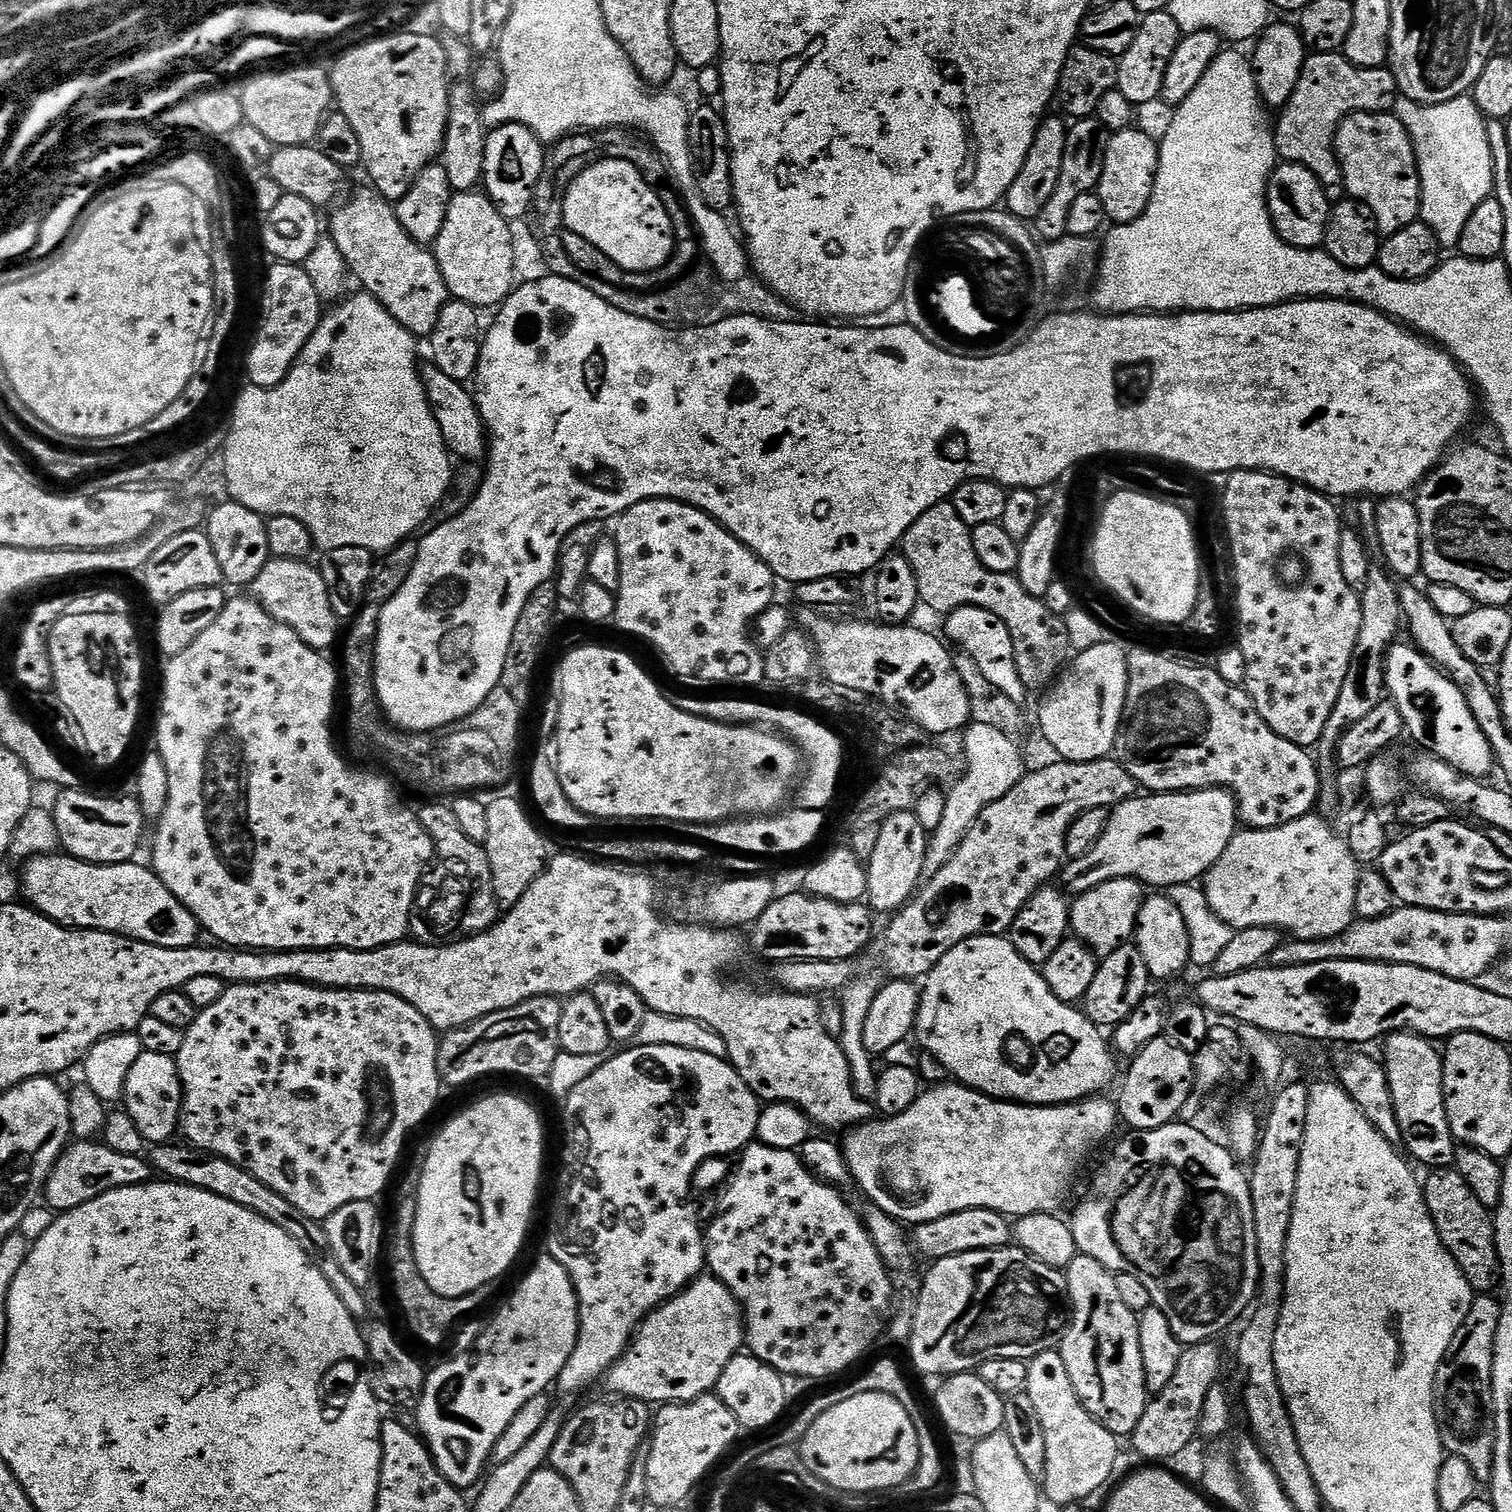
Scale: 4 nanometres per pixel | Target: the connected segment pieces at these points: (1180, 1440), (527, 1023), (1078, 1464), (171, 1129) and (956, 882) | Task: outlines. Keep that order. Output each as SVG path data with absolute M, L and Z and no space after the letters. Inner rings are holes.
M1216 1342L1189 1344L1181 1351L1174 1378L1149 1399L1142 1418L1138 1418L1138 1426L1132 1431L1130 1443L1144 1462L1164 1462L1197 1439L1206 1394L1221 1379L1219 1376L1220 1348Z
M535 996L516 1007L495 1011L468 1024L464 1028L455 1028L445 1033L438 1042L438 1066L441 1081L448 1087L462 1086L486 1074L514 1074L522 1078L545 1079L550 1067L554 1066L557 1054L560 1052L558 1024L561 1021L563 1003L559 997Z
M1041 1349L1038 1355L1028 1361L1025 1391L1034 1403L1046 1440L1045 1472L1042 1477L1042 1492L1045 1499L1058 1505L1058 1508L1085 1501L1084 1498L1098 1491L1111 1478L1118 1460L1119 1439L1098 1423L1082 1406L1077 1392L1073 1390L1066 1364L1057 1349Z
M144 1051L138 1058L138 1062L134 1062L134 1067L130 1069L130 1074L126 1078L122 1108L130 1114L130 1118L134 1118L134 1126L138 1126L145 1142L152 1146L166 1144L175 1137L172 1135L177 1135L180 1127L180 1107L183 1101L184 1087L180 1085L180 1071L176 1068L175 1059L166 1054L150 1054Z
M1114 758L1094 762L1060 760L1055 763L1037 772L1029 771L1022 782L1010 790L1010 794L1002 794L998 802L990 802L990 806L986 806L986 810L974 818L974 826L966 830L966 838L962 838L962 846L954 850L954 858L950 858L950 862L946 862L938 874L927 877L916 895L889 919L893 920L885 926L884 937L881 940L879 937L874 944L876 956L881 966L889 972L889 977L919 981L927 977L937 962L964 940L975 936L1005 935L1022 906L1026 906L1032 895L1051 881L1048 879L1052 875L1053 879L1061 871L1066 860L1066 834L1074 818L1086 810L1111 810L1137 795L1136 780L1130 778L1130 774L1126 774L1126 770Z

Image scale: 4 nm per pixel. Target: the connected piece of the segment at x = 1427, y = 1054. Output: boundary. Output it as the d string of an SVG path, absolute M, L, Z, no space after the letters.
M1393 1032L1383 1044L1382 1063L1390 1082L1390 1095L1394 1097L1398 1130L1402 1130L1403 1151L1417 1165L1425 1164L1428 1170L1453 1167L1458 1144L1450 1130L1444 1105L1444 1058L1441 1049L1429 1037L1418 1036L1415 1032Z

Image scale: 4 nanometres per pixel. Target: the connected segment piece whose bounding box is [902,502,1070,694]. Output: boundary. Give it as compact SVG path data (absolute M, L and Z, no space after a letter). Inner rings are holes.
M951 502L930 506L930 510L926 510L926 514L919 516L914 526L906 530L902 555L913 567L919 603L924 608L947 614L962 606L978 606L990 610L990 614L998 614L998 618L1006 622L1010 642L1014 642L1018 678L1022 678L1029 693L1043 693L1069 663L1070 649L1063 619L1048 610L1041 597L1027 592L1013 573L994 574L978 562L972 530L962 522L962 518L958 518L958 510L954 510Z

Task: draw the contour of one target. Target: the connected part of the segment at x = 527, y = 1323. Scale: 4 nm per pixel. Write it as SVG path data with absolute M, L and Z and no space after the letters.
M547 1254L524 1276L516 1293L500 1308L492 1325L480 1336L476 1344L476 1357L464 1365L460 1360L448 1360L427 1373L424 1391L414 1411L419 1435L428 1446L432 1461L455 1488L475 1489L481 1483L492 1459L498 1438L514 1422L514 1414L530 1402L530 1398L545 1395L548 1387L560 1378L562 1366L570 1358L580 1329L580 1309L576 1306L576 1291L570 1274L554 1257Z

